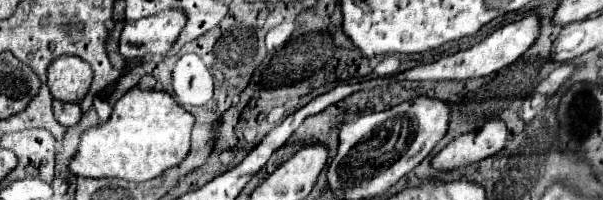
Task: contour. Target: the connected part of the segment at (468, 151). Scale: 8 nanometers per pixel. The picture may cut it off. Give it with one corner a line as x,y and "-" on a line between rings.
493,118
487,120
479,130
465,132
451,140
433,160
431,164
439,170
451,170
457,166
467,166
479,162
487,156
499,152
507,142
507,126
503,120

